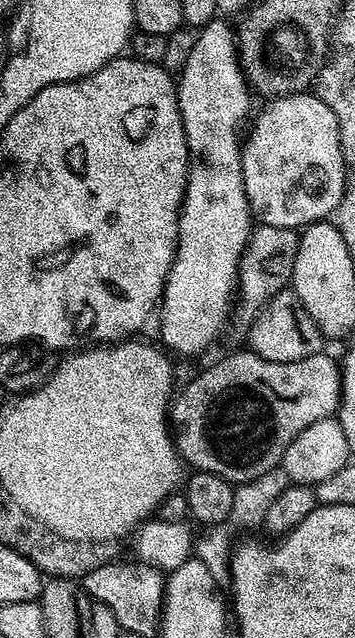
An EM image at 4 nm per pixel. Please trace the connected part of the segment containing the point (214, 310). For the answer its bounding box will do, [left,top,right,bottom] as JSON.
[160,19,252,357]

